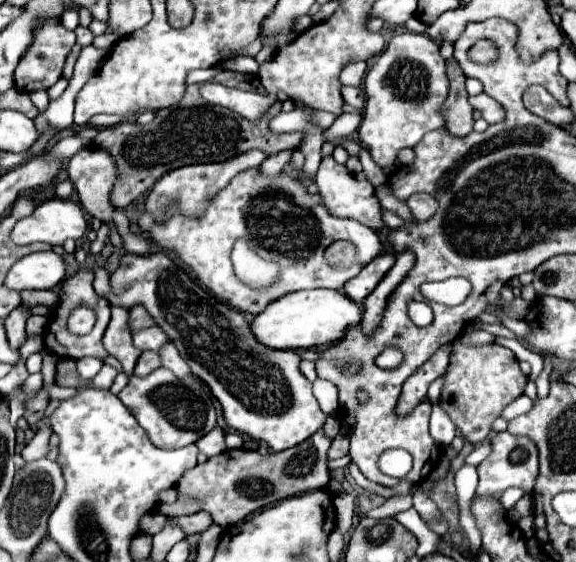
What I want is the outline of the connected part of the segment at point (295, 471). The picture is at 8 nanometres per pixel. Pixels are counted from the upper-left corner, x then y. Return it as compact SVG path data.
M319 428L319 432L315 432L315 436L307 438L303 444L267 456L243 448L227 450L209 458L205 464L197 464L195 468L187 470L175 486L177 500L173 504L159 504L155 512L161 512L165 516L207 512L211 514L213 524L227 528L241 522L251 512L263 506L271 506L283 498L301 494L305 490L325 488L329 484L329 470L325 466L329 446L331 438L325 436L323 428Z

